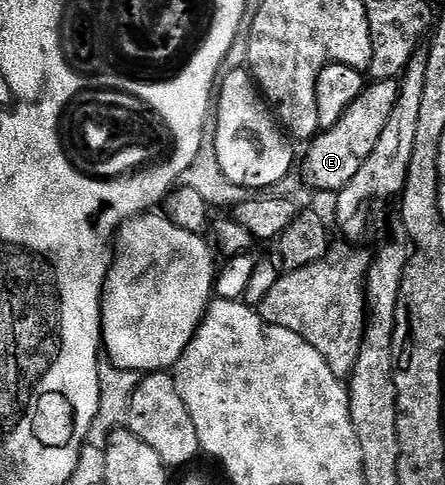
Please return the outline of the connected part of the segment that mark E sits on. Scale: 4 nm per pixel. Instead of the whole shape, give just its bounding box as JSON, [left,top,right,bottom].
[301,79,398,194]

